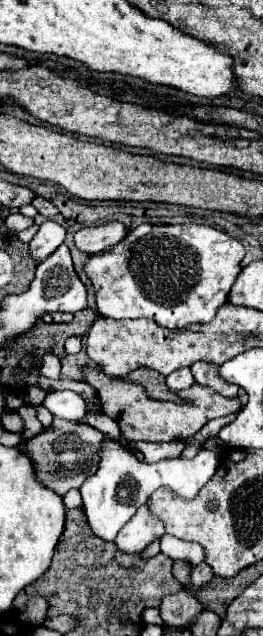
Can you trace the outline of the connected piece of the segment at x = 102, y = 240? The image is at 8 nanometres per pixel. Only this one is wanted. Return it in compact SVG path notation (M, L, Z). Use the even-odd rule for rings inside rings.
M106 222L102 226L92 226L92 228L82 228L74 234L76 246L82 252L96 254L102 252L104 248L110 248L118 244L126 236L126 226L120 222Z

